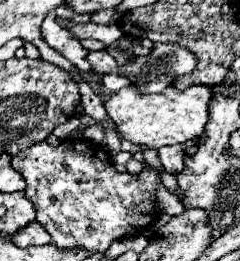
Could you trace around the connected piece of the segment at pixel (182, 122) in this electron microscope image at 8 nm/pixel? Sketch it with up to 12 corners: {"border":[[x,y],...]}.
{"border":[[212,85],[108,97],[108,117],[150,149],[200,139]]}

